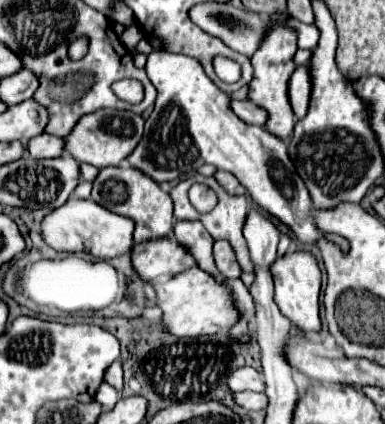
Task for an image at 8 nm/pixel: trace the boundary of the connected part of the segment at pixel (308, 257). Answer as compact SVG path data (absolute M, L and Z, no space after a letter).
M294 251L286 253L284 257L278 257L270 267L272 279L274 279L274 301L282 315L286 315L296 327L300 327L304 333L320 331L320 309L318 309L318 295L320 295L320 283L322 273L318 267L318 261L308 251Z

